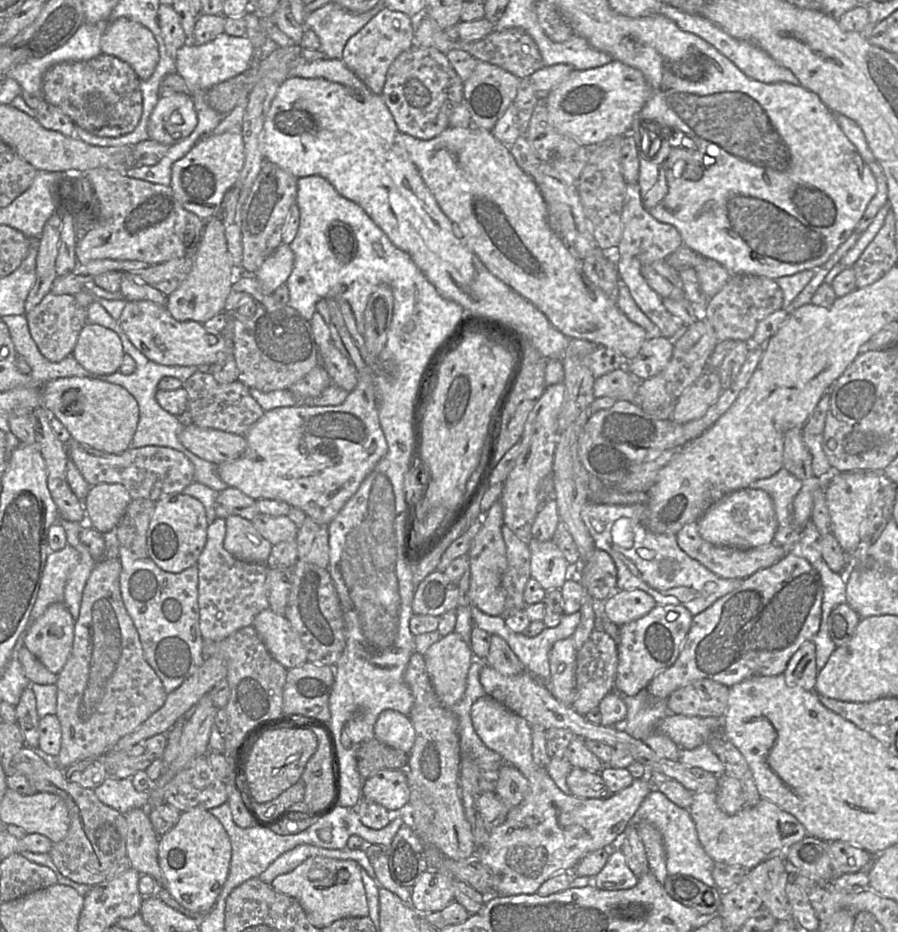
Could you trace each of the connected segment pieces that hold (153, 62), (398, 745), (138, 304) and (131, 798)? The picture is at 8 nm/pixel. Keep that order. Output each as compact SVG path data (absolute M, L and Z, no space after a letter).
M126 17L108 23L101 36L101 50L128 63L140 80L150 78L159 61L158 43L153 33Z
M382 711L374 726L377 740L409 755L415 742L415 729L409 718L398 711Z
M149 300L127 301L119 323L134 346L148 359L168 366L199 366L202 364L214 364L223 351L225 340L221 332L209 329L204 324L196 321L178 321L169 313L166 305L160 305Z
M107 777L101 785L93 790L103 804L123 815L135 808L148 807L149 792L138 792L129 778Z

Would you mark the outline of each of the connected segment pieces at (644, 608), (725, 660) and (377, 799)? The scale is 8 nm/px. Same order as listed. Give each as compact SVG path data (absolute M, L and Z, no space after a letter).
M616 590L603 601L603 612L609 621L623 626L643 617L656 605L654 598L642 590Z
M790 551L773 566L745 578L734 590L693 616L690 630L676 661L655 675L647 694L666 700L675 690L701 679L711 679L728 688L755 676L783 675L791 656L817 634L821 620L823 584L820 574L805 558Z
M384 769L363 781L362 798L385 807L390 813L408 810L410 787L405 770Z

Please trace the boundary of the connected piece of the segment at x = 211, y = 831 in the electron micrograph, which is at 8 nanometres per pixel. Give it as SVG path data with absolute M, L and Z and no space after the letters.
M202 807L181 812L175 826L159 836L158 862L164 888L193 914L206 914L214 907L228 877L230 861L231 843L224 827Z

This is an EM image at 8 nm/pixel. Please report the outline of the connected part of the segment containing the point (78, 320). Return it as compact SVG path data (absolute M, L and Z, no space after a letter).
M50 292L36 307L25 314L32 338L40 352L51 362L59 362L73 354L80 332L88 323L87 309L79 306L71 294L56 295Z

